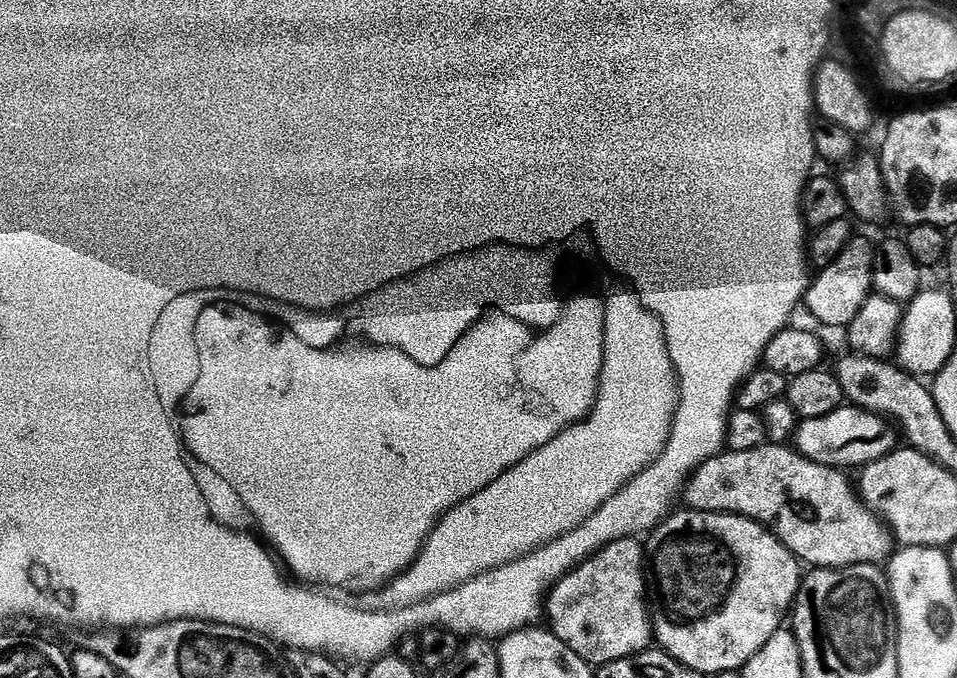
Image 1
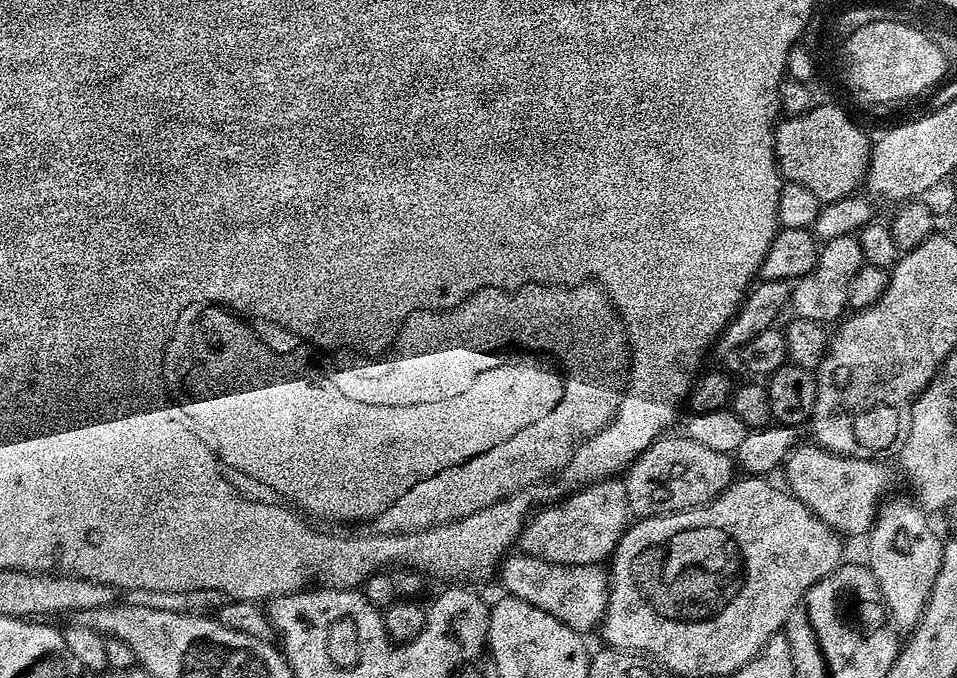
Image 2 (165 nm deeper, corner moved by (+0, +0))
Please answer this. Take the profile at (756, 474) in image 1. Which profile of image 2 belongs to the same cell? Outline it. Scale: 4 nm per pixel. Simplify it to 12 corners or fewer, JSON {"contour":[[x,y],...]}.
{"contour":[[661,438],[627,469],[628,511],[654,520],[713,504],[731,455]]}

